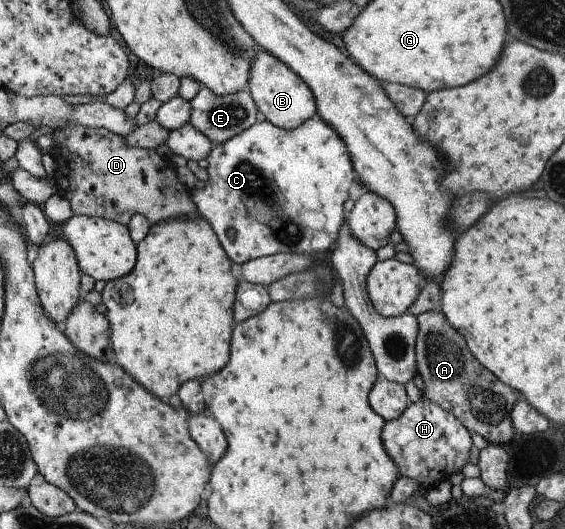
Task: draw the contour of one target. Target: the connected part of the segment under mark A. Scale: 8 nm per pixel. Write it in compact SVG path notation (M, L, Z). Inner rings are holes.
M441 311L425 312L416 318L416 364L424 383L423 397L453 414L471 433L479 433L489 444L509 443L516 433L510 415L522 393L503 383L474 358L465 338Z

